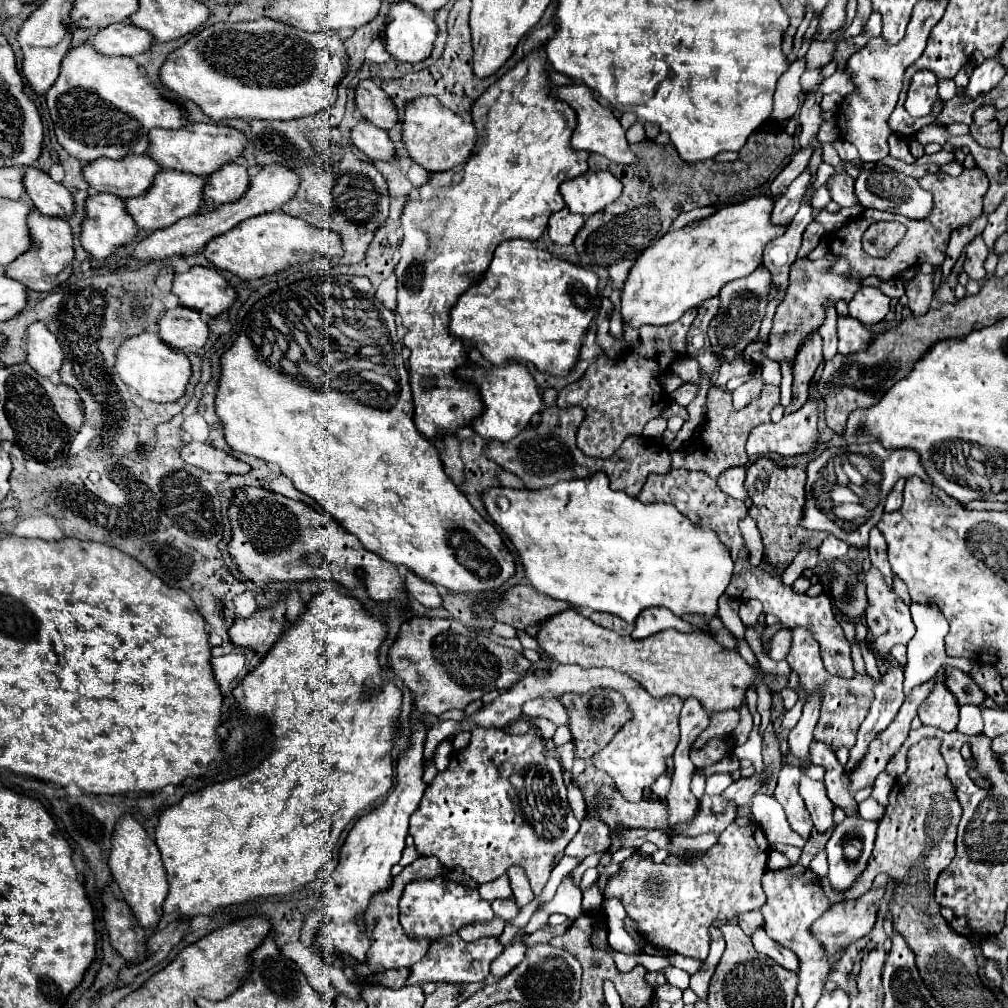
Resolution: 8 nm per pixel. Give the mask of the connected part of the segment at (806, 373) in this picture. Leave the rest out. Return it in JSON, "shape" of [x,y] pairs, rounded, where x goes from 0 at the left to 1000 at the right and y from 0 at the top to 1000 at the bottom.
{"shape":[[[811,330],[789,354],[789,364],[787,364],[787,396],[785,396],[785,402],[781,404],[785,408],[791,408],[803,396],[803,380],[805,380],[813,360],[816,358],[814,342],[816,342],[816,338],[814,338],[814,332]]]}

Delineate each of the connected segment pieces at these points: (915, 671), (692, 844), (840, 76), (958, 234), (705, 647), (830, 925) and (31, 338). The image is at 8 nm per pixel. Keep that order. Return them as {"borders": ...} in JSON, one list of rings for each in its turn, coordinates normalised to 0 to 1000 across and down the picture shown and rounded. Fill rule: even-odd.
{"borders":[[[[920,594],[918,598],[904,596],[904,610],[906,610],[906,618],[910,622],[910,628],[908,628],[908,632],[900,640],[900,652],[902,652],[902,656],[900,656],[898,674],[896,674],[896,688],[898,688],[898,691],[904,688],[906,682],[910,682],[910,680],[926,674],[928,668],[930,668],[930,664],[934,660],[945,660],[945,662],[951,662],[953,666],[959,666],[959,668],[965,662],[965,658],[961,654],[945,654],[945,652],[939,650],[936,634],[938,634],[941,622],[939,622],[939,614],[936,614],[936,608],[932,606],[932,602],[928,602],[926,594]]],[[[693,828],[693,830],[676,830],[676,832],[666,832],[666,834],[670,834],[672,840],[701,844],[711,836],[711,832],[713,832],[713,828]]],[[[838,64],[836,68],[828,70],[824,76],[820,76],[820,78],[813,84],[813,88],[814,88],[816,94],[820,94],[820,92],[824,92],[824,90],[834,92],[836,96],[842,94],[842,92],[848,88],[848,84],[844,82],[844,74],[842,74],[842,70],[840,70],[840,64]]],[[[974,212],[966,219],[947,227],[943,231],[943,239],[941,239],[941,245],[939,245],[939,255],[934,263],[934,275],[939,277],[939,273],[943,271],[943,265],[947,263],[947,259],[951,257],[951,253],[955,251],[955,247],[959,245],[959,241],[963,241],[967,235],[974,232],[979,222],[979,215]]],[[[563,604],[557,610],[541,616],[535,622],[533,636],[553,660],[566,658],[578,664],[604,662],[636,678],[648,691],[689,691],[703,707],[733,703],[739,697],[741,686],[745,682],[751,684],[753,678],[759,678],[765,689],[773,689],[783,678],[781,672],[769,672],[753,662],[745,662],[729,644],[717,642],[703,628],[674,628],[670,624],[662,624],[642,634],[628,636],[626,632],[618,632],[596,620],[590,620],[568,604]]],[[[864,880],[858,888],[854,888],[854,890],[850,890],[850,892],[824,898],[824,900],[816,906],[816,910],[807,916],[807,926],[809,926],[809,930],[818,938],[818,943],[820,943],[822,947],[826,947],[828,943],[840,939],[840,938],[844,938],[846,934],[850,934],[852,930],[860,928],[860,926],[866,922],[868,914],[870,914],[870,906],[872,906],[872,900],[874,900],[876,890],[878,890],[878,882],[876,882],[876,880],[874,880],[874,882]]],[[[33,320],[27,328],[27,360],[45,374],[51,374],[61,366],[64,356],[57,334],[45,324],[45,320]]]]}

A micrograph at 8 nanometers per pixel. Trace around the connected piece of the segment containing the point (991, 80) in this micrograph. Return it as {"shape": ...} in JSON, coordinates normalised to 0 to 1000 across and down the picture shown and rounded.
{"shape":[[[983,57],[979,61],[975,61],[973,64],[967,66],[965,74],[963,74],[963,80],[957,88],[957,94],[959,98],[967,98],[971,94],[977,94],[981,92],[997,74],[999,70],[993,66],[993,63],[989,61],[989,57]]]}

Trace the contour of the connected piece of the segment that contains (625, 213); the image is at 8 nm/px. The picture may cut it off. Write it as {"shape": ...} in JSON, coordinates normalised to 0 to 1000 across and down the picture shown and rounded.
{"shape":[[[761,122],[741,138],[739,146],[733,150],[735,158],[727,162],[680,162],[678,158],[674,158],[666,142],[650,144],[648,140],[636,140],[632,144],[626,144],[626,150],[638,164],[612,164],[606,160],[598,160],[598,156],[590,152],[584,154],[584,168],[606,170],[618,182],[618,191],[614,197],[610,197],[610,201],[606,201],[606,205],[582,215],[578,227],[568,239],[576,261],[582,267],[598,265],[598,261],[606,265],[620,257],[628,259],[636,249],[648,243],[650,237],[656,237],[664,229],[668,217],[678,209],[699,203],[719,205],[729,197],[741,195],[749,189],[749,186],[757,186],[757,182],[761,182],[777,164],[777,160],[787,152],[787,136],[777,132],[775,124]]]}

